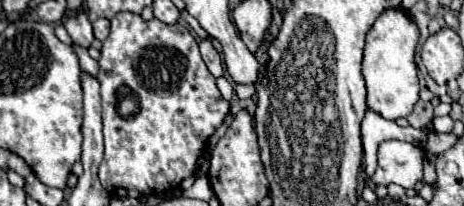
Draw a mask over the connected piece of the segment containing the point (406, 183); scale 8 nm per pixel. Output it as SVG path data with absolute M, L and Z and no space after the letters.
M387 140L379 144L379 164L371 180L365 184L375 190L377 186L399 184L405 190L413 188L423 178L423 156L425 152L409 142Z

